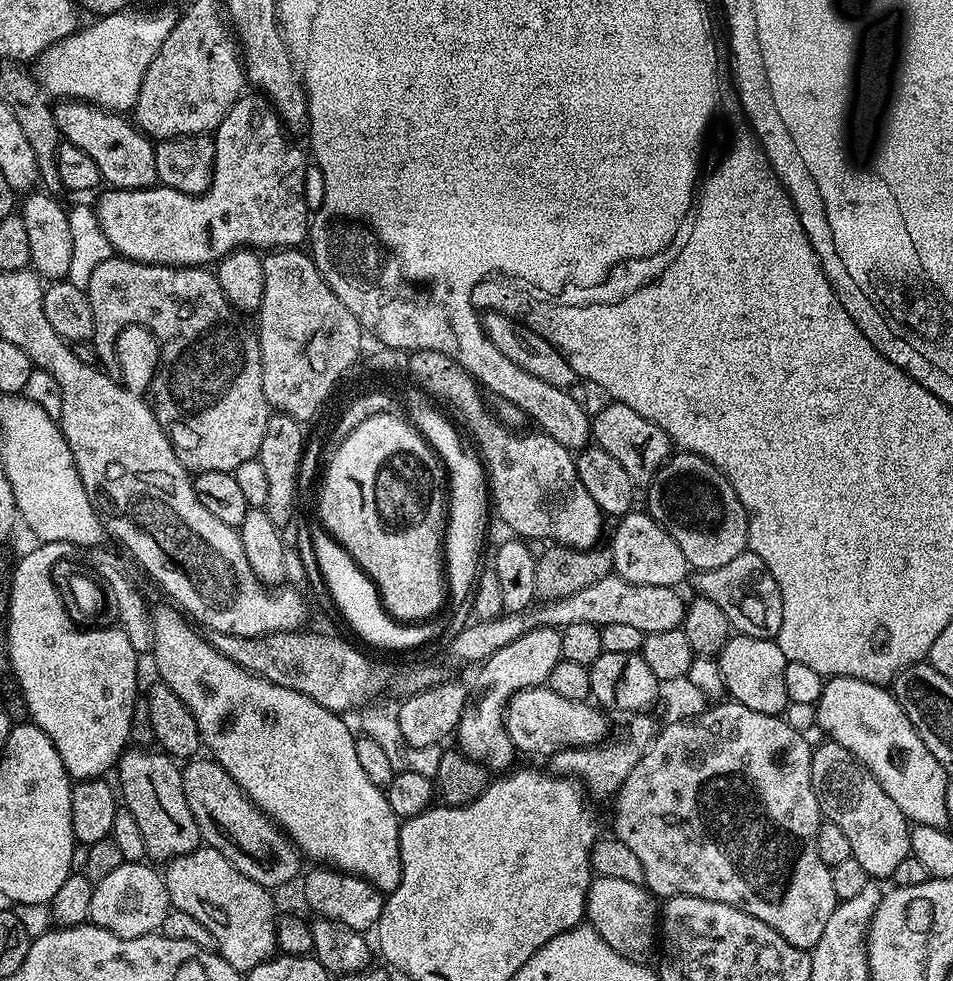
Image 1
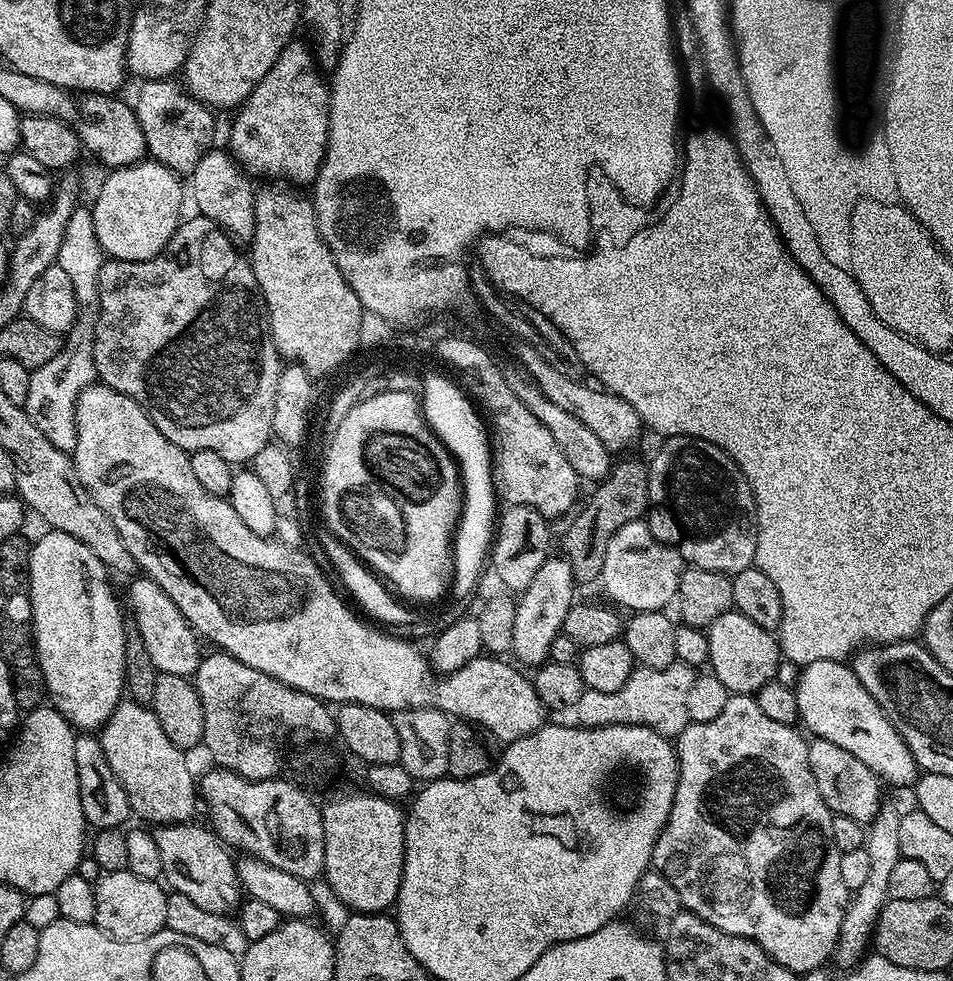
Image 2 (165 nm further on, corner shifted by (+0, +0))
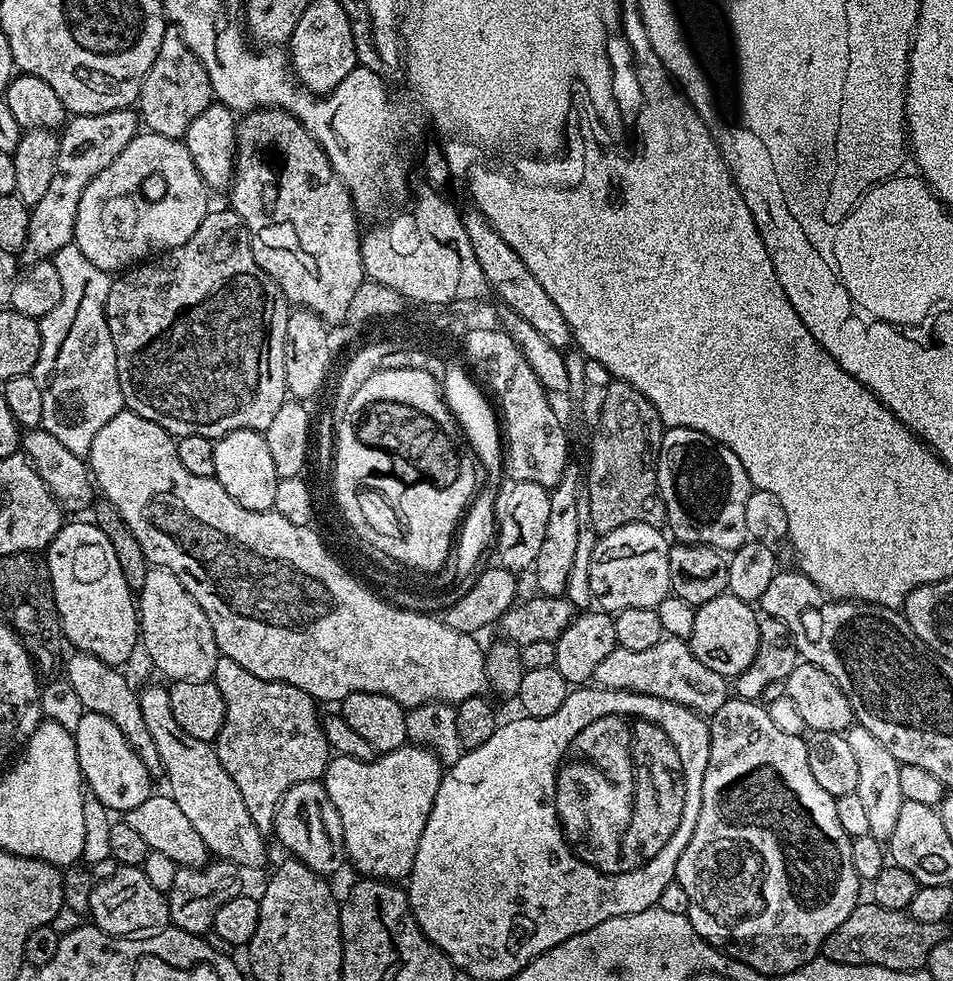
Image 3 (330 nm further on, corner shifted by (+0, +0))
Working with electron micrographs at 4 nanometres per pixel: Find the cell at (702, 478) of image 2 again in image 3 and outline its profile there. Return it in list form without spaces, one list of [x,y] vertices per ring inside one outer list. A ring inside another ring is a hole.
[[[689,427],[667,428],[663,442],[657,449],[656,477],[664,502],[665,521],[677,543],[710,545],[725,554],[747,543],[746,504],[754,489],[745,466],[724,444],[712,440],[704,432],[690,430]]]

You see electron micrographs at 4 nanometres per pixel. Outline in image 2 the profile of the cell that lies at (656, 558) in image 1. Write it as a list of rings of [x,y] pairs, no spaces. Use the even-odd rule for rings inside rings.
[[[643,519],[630,522],[610,538],[599,579],[599,583],[604,584],[605,594],[609,596],[607,599],[621,609],[628,608],[629,613],[667,609],[667,604],[671,605],[676,599],[680,575],[686,567],[679,551],[673,545],[671,548],[663,544],[644,523]]]

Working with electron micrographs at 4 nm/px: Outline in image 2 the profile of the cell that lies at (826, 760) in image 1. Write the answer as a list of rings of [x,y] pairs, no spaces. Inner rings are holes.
[[[813,739],[808,745],[810,758],[810,774],[814,774],[814,782],[818,786],[818,794],[822,794],[822,802],[837,816],[854,818],[854,822],[862,825],[871,824],[873,818],[880,813],[880,787],[882,781],[866,766],[866,762],[858,762],[850,750],[842,750],[842,746],[834,746],[834,742]]]

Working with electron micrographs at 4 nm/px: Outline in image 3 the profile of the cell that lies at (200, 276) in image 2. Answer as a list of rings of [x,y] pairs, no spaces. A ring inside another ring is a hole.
[[[231,210],[225,212],[209,211],[206,218],[202,218],[202,226],[182,242],[182,246],[171,248],[169,252],[162,252],[151,262],[141,262],[117,275],[110,286],[110,294],[106,298],[104,313],[108,319],[108,329],[116,347],[116,365],[118,366],[118,386],[122,386],[122,398],[125,409],[158,426],[162,426],[174,438],[202,434],[213,442],[221,436],[230,434],[234,430],[254,430],[263,432],[270,426],[274,414],[278,414],[278,406],[282,406],[286,399],[286,370],[284,369],[284,339],[286,338],[286,322],[290,305],[277,288],[276,282],[258,266],[252,253],[252,240],[244,226],[244,219]]]

